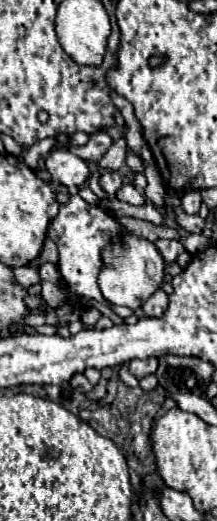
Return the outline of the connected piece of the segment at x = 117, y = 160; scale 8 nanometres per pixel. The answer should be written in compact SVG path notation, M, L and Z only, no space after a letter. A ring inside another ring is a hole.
M119 138L99 160L99 166L105 170L117 170L125 164L125 152L127 152L127 142L125 138Z

